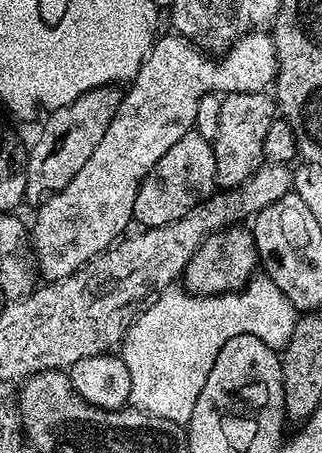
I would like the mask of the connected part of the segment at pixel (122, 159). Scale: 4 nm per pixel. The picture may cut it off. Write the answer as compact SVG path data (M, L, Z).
M177 33L169 34L163 39L153 40L146 60L134 74L129 84L130 89L125 90L122 104L116 109L115 116L104 133L104 139L97 145L92 157L81 166L68 185L47 195L37 208L38 216L34 219L34 227L32 223L32 255L37 260L37 270L43 280L66 278L118 243L123 234L121 231L134 219L136 193L144 177L154 168L156 161L160 161L160 157L164 157L164 153L168 153L168 149L172 149L176 141L180 141L180 137L195 130L194 110L198 107L198 100L207 94L208 88L214 93L266 89L273 79L275 82L279 74L278 48L273 38L269 39L268 36L262 35L266 33L251 33L244 36L219 58L223 58L219 63L213 63L210 60L213 58L196 49L195 44L184 36Z

